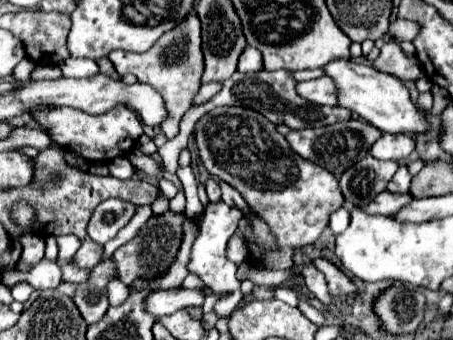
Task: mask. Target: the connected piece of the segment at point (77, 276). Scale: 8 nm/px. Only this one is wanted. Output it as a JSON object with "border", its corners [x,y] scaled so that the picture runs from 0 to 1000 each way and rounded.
{"border":[[[152,765],[148,776],[143,776],[143,788],[139,788],[139,824],[148,824],[148,829],[179,829],[183,824],[183,812],[192,812],[196,806],[196,794],[179,794],[179,788],[170,788],[170,782],[161,782],[161,765]]]}

